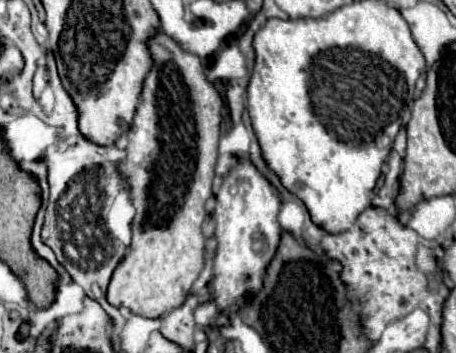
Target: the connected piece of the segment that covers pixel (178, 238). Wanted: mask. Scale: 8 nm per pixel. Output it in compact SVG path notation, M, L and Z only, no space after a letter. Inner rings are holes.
M158 30L148 40L148 50L152 54L152 68L144 78L140 104L128 130L128 154L122 160L122 174L126 176L132 204L136 206L136 216L132 222L132 244L130 252L112 274L108 286L108 302L118 308L126 306L138 316L156 318L182 306L206 264L206 236L202 232L202 222L206 220L204 204L212 196L224 102L214 84L206 78L202 60L196 54L186 52L174 38Z

